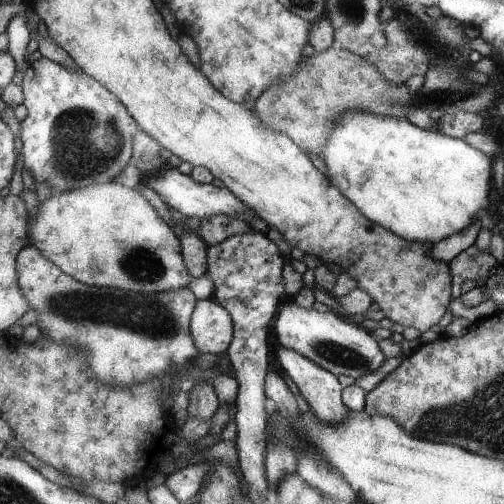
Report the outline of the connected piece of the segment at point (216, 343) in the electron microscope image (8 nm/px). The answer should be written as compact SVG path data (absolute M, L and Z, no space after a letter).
M200 299L194 307L189 331L200 353L224 355L233 342L233 319L221 303Z

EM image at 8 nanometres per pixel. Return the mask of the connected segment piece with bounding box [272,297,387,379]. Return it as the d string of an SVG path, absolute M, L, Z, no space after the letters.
M284 298L277 310L277 324L274 324L274 334L277 335L280 347L297 352L329 373L358 379L365 374L377 371L385 364L387 358L384 350L370 332L343 319L333 310L318 312L312 307L304 308L292 298Z

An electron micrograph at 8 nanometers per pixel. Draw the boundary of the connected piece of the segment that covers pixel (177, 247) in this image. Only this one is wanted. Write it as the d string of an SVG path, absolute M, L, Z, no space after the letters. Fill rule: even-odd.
M120 183L91 184L81 189L59 192L52 189L52 198L40 203L34 222L30 224L28 242L36 245L62 271L78 282L140 294L167 293L183 289L190 282L183 248L178 234L159 216L153 204L136 187ZM92 270L98 270L96 274Z

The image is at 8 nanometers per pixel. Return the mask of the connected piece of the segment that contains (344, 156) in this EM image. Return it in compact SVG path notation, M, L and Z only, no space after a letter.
M351 112L344 115L340 120L334 122L330 127L329 140L327 146L323 149L320 157L324 159L325 168L328 170L329 180L341 189L341 192L349 198L360 211L382 228L389 229L396 236L402 237L404 240L419 243L438 243L442 239L448 239L452 235L465 230L466 227L472 225L472 220L476 216L476 212L486 210L492 206L492 160L483 152L472 148L466 141L455 139L443 134L438 134L438 131L430 129L422 129L410 123L406 119L381 117L370 113Z

